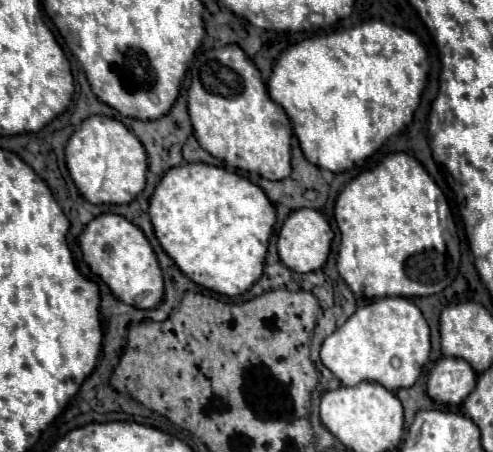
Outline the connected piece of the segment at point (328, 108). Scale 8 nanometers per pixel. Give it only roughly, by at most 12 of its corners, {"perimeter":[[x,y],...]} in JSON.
{"perimeter":[[382,21],[289,46],[268,95],[344,173],[412,121],[429,68]]}

